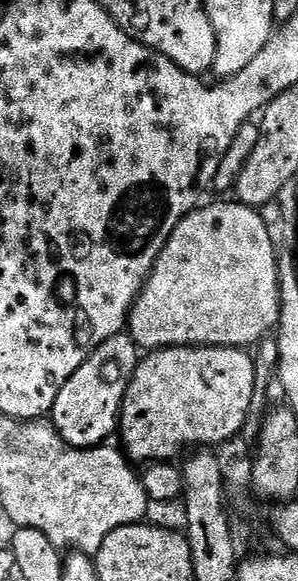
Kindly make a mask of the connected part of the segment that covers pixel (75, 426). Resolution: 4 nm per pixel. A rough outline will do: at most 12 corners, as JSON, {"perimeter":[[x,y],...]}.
{"perimeter":[[112,336],[67,378],[51,423],[67,445],[118,431],[138,363]]}

